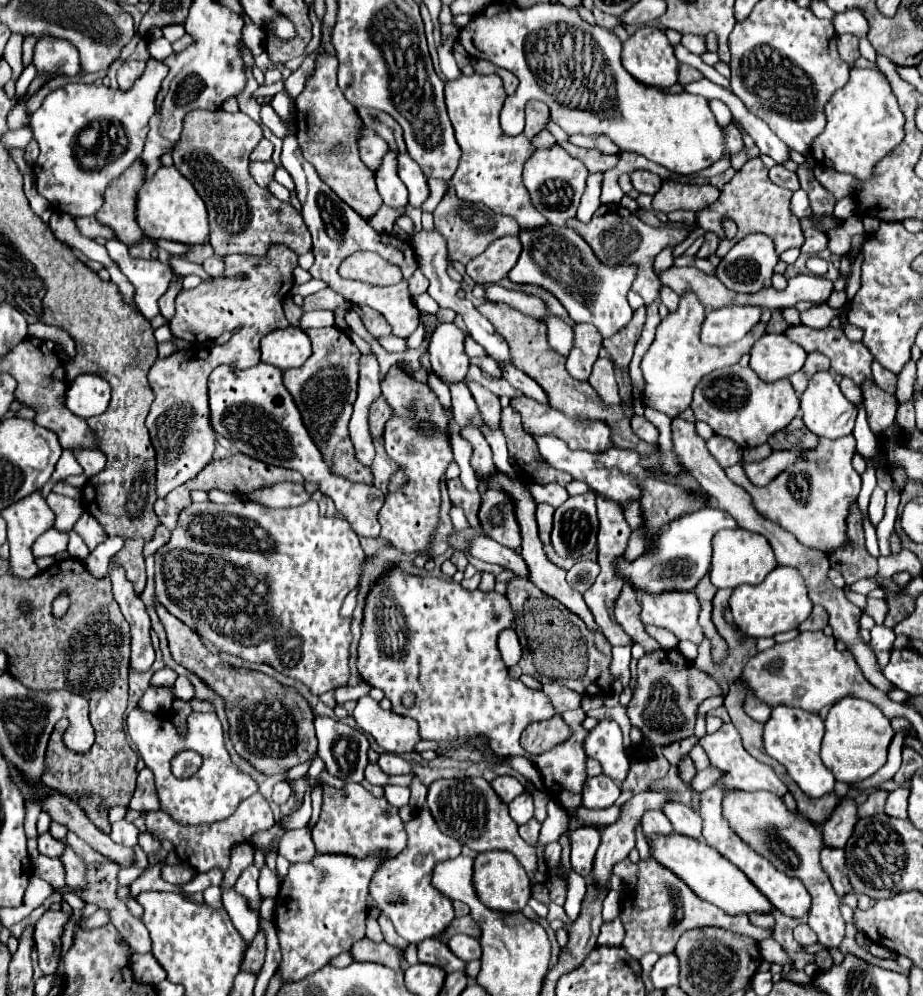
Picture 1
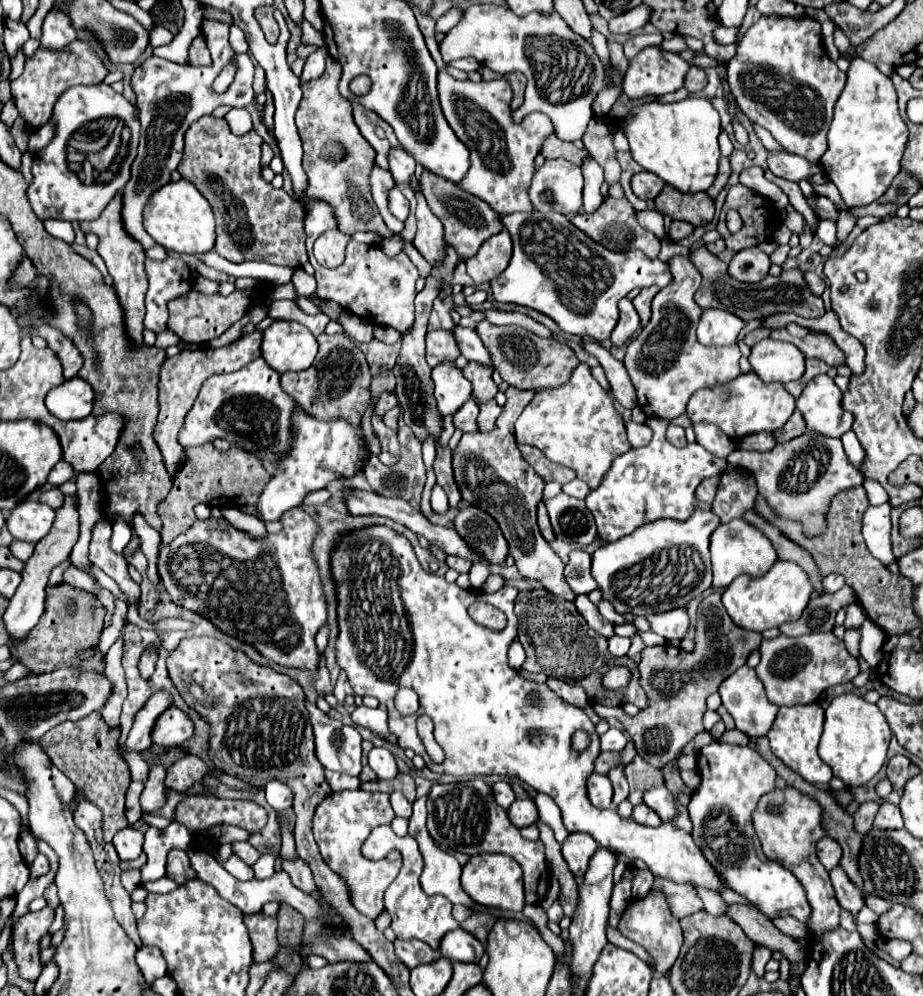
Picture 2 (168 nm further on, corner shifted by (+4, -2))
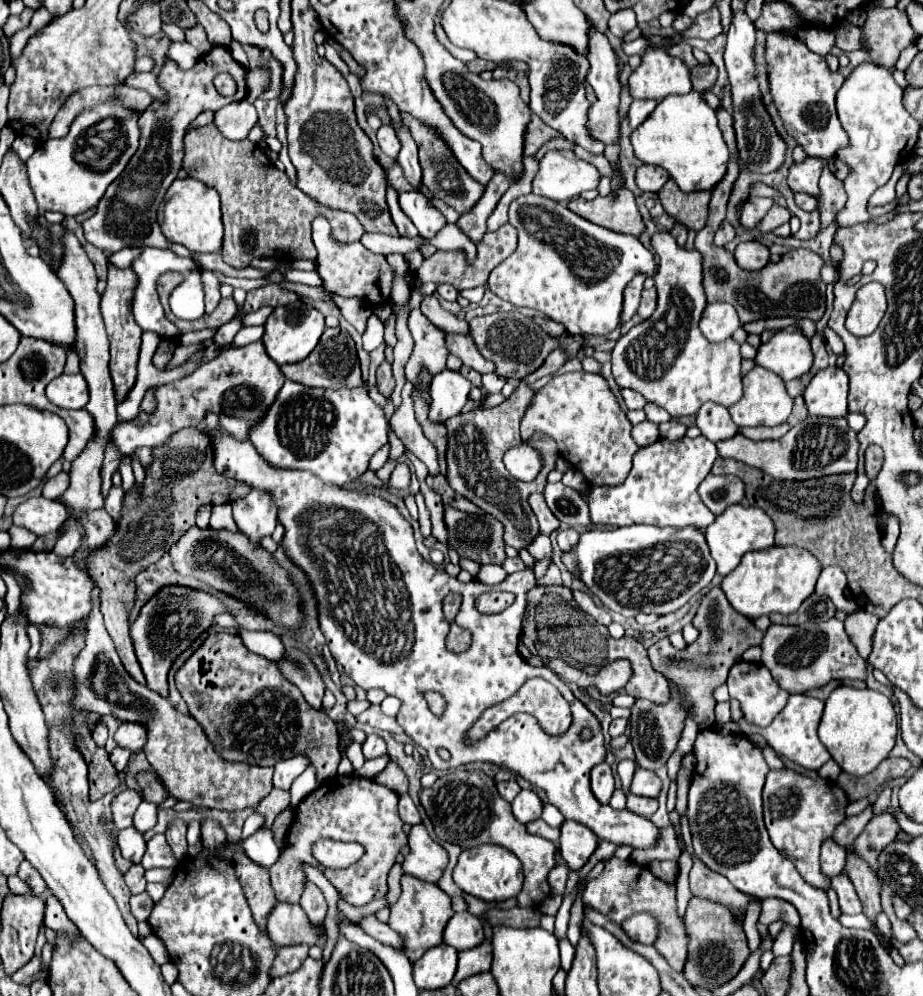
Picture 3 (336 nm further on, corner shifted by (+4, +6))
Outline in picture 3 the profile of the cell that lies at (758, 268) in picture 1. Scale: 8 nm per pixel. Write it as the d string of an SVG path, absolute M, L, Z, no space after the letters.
M749 240L749 242L741 242L735 248L735 260L743 270L761 270L763 266L767 266L769 262L769 248L763 246L761 242Z

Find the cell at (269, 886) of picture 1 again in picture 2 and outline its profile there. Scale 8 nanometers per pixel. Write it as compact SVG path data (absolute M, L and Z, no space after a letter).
M261 854L259 860L251 866L255 872L255 878L269 878L275 870L273 870L273 856L271 854Z

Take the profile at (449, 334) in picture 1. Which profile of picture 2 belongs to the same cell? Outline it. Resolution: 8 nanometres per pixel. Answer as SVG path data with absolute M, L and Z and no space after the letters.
M439 364L433 368L437 408L443 416L455 414L471 398L471 382L455 364Z

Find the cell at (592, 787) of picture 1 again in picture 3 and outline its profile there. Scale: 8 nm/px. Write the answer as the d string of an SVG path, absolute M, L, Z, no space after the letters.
M601 762L591 770L591 790L601 804L609 804L609 798L615 790L615 780L613 770L607 762Z

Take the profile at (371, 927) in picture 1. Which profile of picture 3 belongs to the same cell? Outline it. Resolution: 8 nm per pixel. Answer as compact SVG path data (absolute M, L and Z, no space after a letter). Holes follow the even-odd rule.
M353 774L333 776L331 780L325 780L315 792L311 792L311 796L307 796L297 806L295 820L287 834L287 846L281 858L269 868L271 888L275 890L277 902L299 902L303 892L301 888L307 880L301 864L311 864L319 868L325 878L339 890L339 896L351 906L365 906L371 900L383 898L387 894L387 874L395 864L399 850L407 844L407 834L401 826L403 820L397 814L397 794L391 788ZM323 838L339 842L359 842L365 846L365 854L349 868L323 868L311 856L311 844Z

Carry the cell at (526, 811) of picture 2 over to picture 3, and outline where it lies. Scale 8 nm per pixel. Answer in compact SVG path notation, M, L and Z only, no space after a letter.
M521 790L515 796L515 800L511 802L511 806L513 806L513 816L521 824L537 820L541 816L541 810L543 810L543 802L533 790Z

